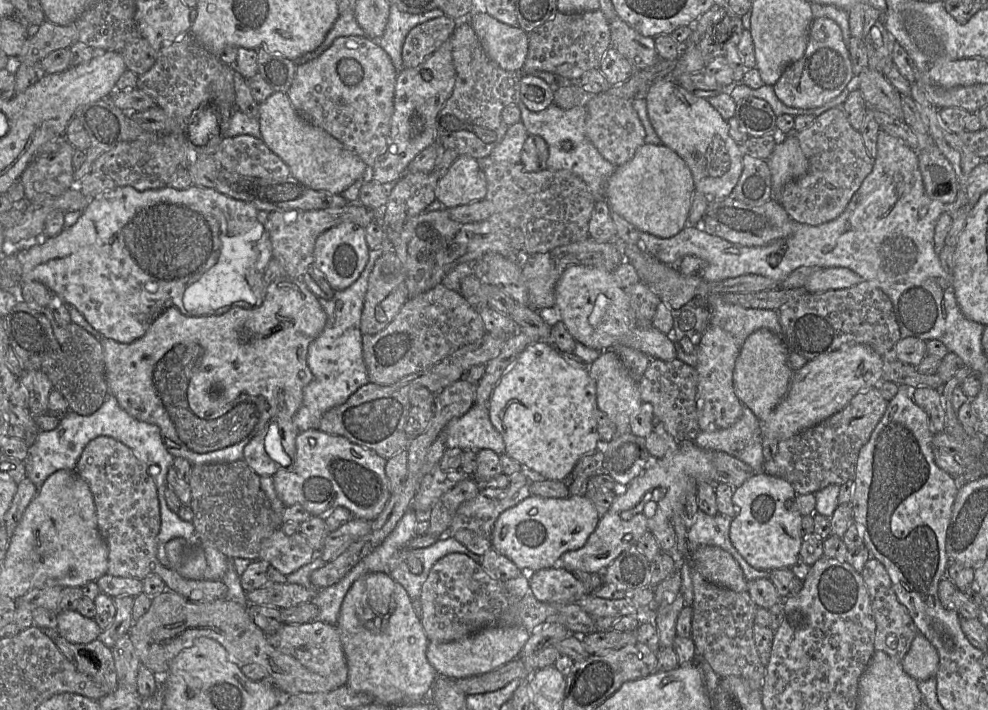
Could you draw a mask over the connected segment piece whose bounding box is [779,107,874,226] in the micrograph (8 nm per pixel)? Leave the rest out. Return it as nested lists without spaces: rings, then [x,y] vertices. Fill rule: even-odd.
[[[842,107],[825,111],[809,127],[792,133],[799,140],[809,168],[804,176],[784,186],[779,204],[798,223],[816,226],[832,221],[843,213],[871,172],[874,158],[869,156],[861,133],[851,126]]]

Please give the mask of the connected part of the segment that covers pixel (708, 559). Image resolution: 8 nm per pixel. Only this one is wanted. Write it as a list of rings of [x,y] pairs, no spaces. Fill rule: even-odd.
[[[703,545],[690,553],[690,561],[708,582],[735,592],[748,591],[741,567],[725,550]]]

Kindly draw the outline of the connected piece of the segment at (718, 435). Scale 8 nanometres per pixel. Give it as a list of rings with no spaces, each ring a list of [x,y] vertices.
[[[743,405],[737,422],[725,429],[700,431],[695,443],[704,450],[726,452],[748,464],[755,473],[763,473],[763,439],[760,420]]]

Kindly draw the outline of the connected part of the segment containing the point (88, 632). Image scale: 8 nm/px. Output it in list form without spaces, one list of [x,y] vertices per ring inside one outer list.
[[[59,611],[57,631],[61,637],[73,644],[90,643],[96,640],[101,632],[94,619],[77,611]]]

